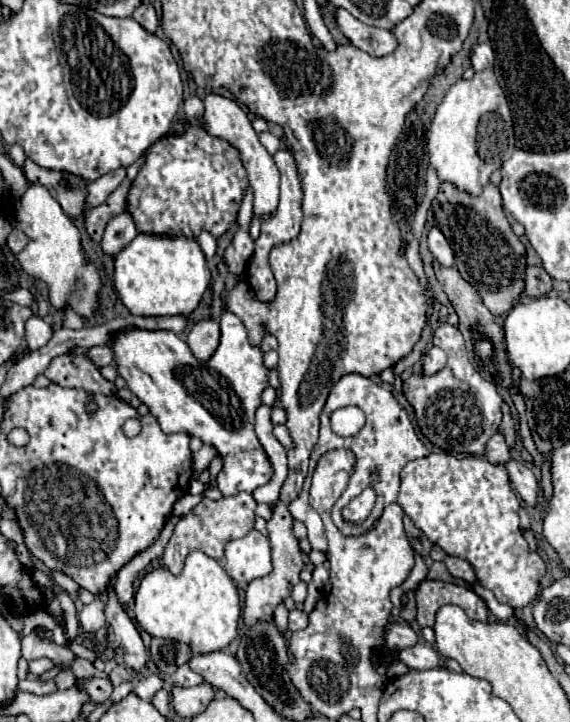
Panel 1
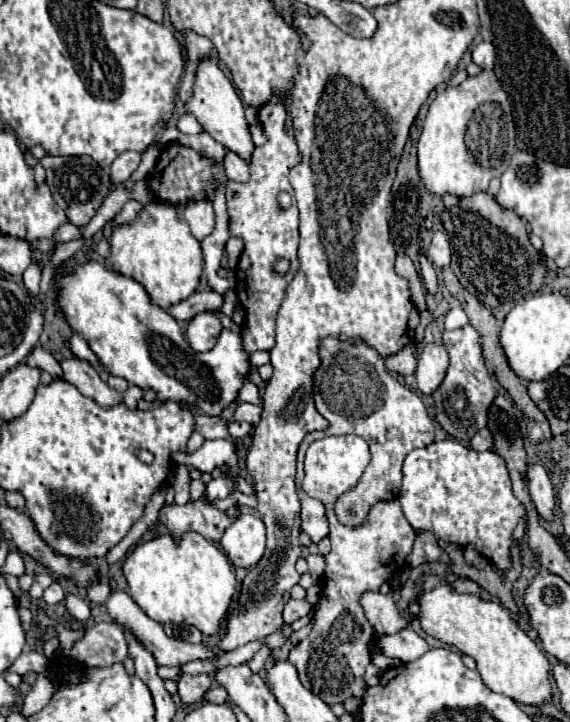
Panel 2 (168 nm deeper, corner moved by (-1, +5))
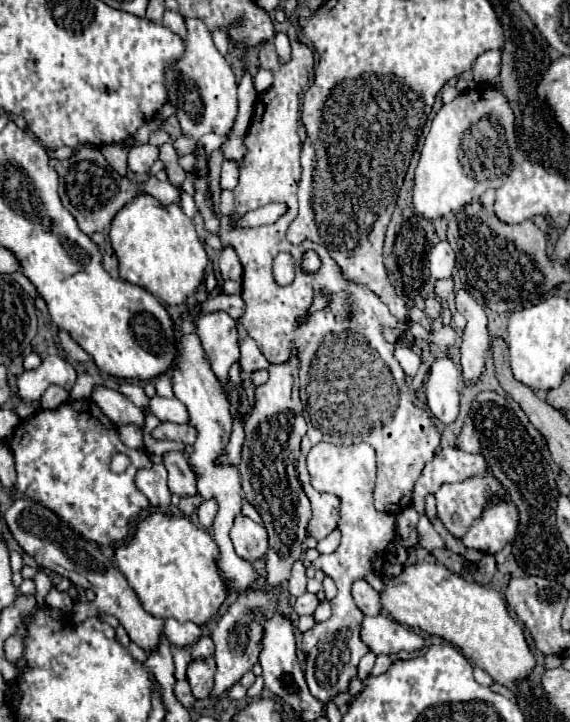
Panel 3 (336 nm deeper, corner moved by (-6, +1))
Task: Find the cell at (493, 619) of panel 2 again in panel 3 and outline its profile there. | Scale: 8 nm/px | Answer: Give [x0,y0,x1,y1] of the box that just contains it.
[381,563,535,685]

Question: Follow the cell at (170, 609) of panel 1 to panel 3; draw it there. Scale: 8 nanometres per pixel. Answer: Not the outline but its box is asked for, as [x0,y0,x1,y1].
[115,511,227,625]

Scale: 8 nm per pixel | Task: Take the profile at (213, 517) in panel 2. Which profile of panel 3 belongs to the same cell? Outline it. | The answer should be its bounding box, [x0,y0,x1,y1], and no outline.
[135,463,171,507]

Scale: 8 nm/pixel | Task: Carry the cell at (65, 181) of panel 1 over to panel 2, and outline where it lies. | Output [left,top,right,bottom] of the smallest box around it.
[40,155,110,227]

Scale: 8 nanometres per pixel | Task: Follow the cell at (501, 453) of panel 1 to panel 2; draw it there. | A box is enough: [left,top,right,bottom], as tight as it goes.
[470,429,494,451]

